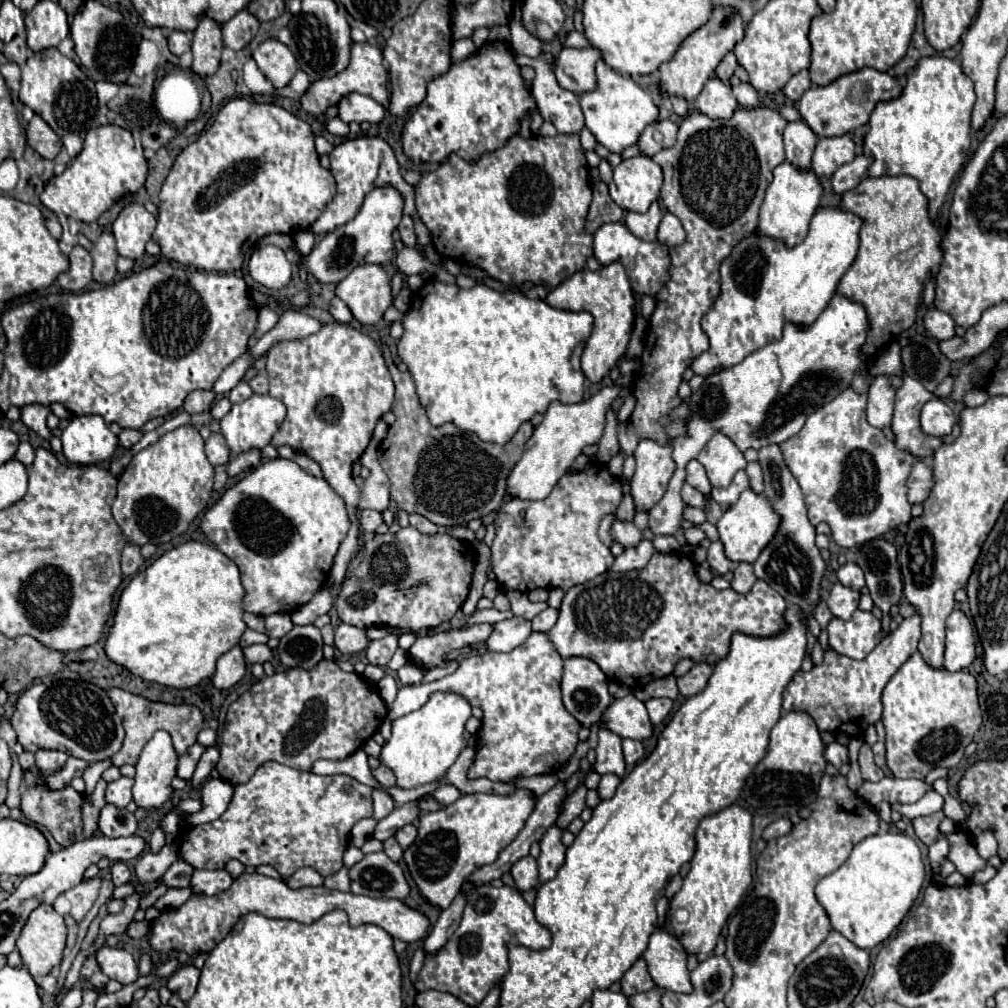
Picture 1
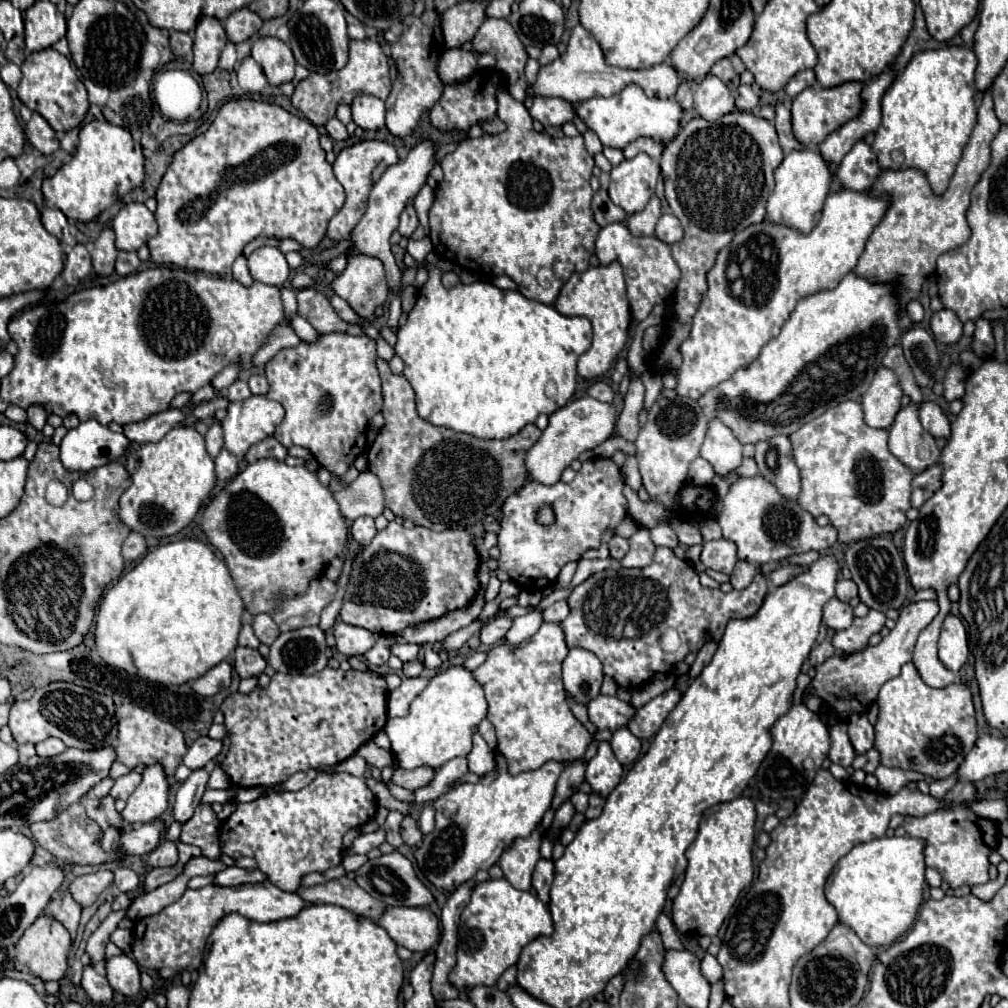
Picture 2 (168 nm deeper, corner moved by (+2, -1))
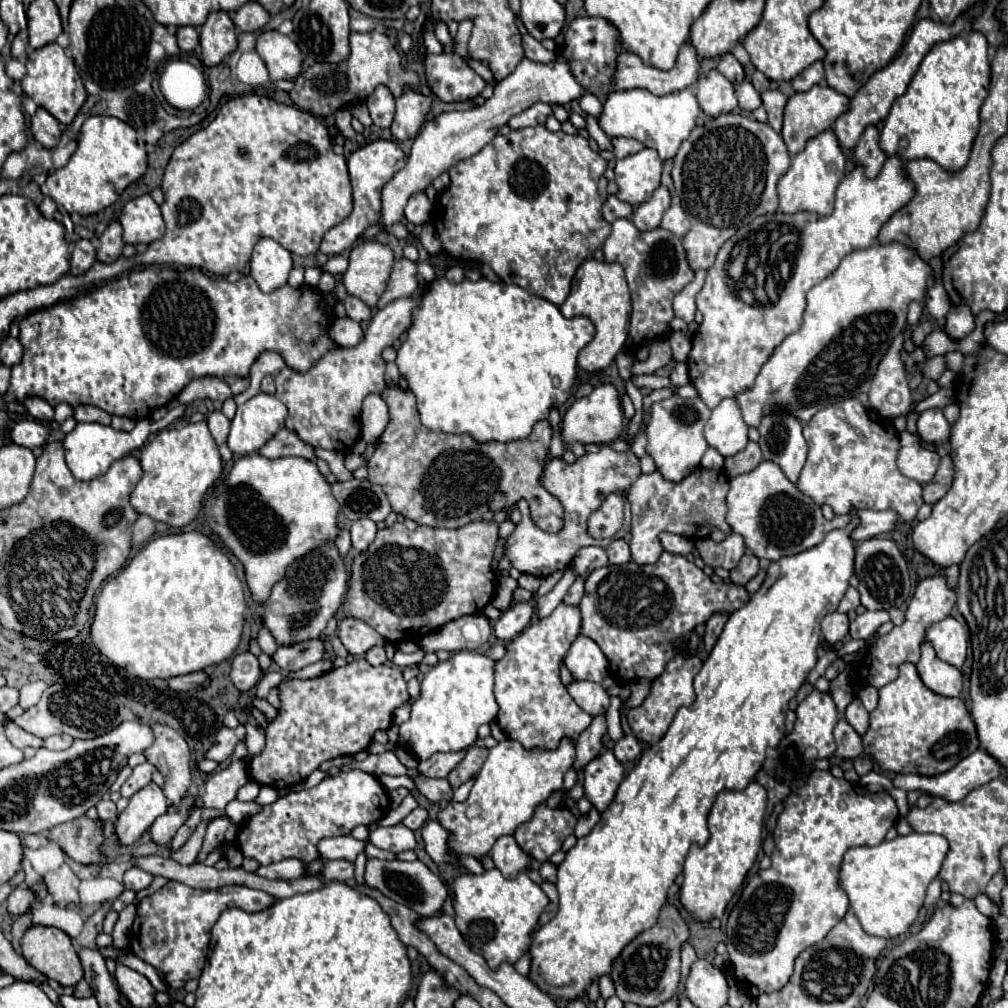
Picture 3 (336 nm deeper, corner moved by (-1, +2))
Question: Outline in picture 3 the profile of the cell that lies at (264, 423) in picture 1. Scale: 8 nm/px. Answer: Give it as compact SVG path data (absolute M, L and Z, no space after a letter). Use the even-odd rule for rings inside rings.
M256 394L242 406L232 420L228 446L236 456L258 452L278 430L284 428L286 406L272 394Z

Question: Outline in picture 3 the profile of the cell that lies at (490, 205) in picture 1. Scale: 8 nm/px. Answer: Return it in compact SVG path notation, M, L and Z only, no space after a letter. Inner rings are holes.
M534 126L534 128L522 128L522 130L512 130L508 136L496 134L492 142L488 142L478 154L458 162L456 166L452 166L448 170L450 174L450 186L444 190L444 194L440 194L434 216L436 216L436 232L440 236L442 248L446 254L454 256L454 258L462 258L462 260L476 260L482 264L488 264L504 282L514 282L516 286L522 286L524 290L530 290L532 294L538 294L540 298L546 298L548 302L554 302L556 306L560 306L568 292L570 292L570 284L572 278L578 270L578 266L586 260L592 258L594 250L602 246L602 242L608 238L610 234L610 224L602 218L602 198L598 196L598 178L604 174L606 170L606 160L594 152L588 144L586 138L574 134L568 136L562 130L560 132L548 132L546 126Z

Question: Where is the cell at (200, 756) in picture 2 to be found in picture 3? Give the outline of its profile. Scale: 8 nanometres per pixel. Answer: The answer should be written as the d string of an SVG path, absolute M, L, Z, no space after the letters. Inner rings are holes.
M242 724L234 730L222 726L214 746L210 746L210 750L206 752L206 758L214 760L214 762L224 762L234 752L234 746L238 740L244 740L244 726Z

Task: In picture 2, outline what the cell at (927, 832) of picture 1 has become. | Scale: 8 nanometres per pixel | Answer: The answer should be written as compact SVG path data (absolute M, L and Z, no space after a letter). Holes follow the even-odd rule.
M957 781L951 791L941 799L947 803L947 809L937 809L929 815L923 817L905 817L903 829L911 837L919 837L927 843L925 847L925 861L927 867L933 867L941 873L943 881L951 885L951 889L957 889L961 885L979 885L989 881L989 855L991 851L997 849L999 845L999 827L991 819L983 819L975 815L969 805L979 801L977 789L973 783L967 781Z

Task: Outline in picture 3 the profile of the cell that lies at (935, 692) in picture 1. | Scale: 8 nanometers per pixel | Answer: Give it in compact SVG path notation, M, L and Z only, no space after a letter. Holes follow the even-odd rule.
M906 662L900 666L900 676L880 688L880 702L874 712L870 712L870 728L864 734L864 754L874 758L874 762L886 770L896 774L920 774L920 776L938 776L946 770L954 768L962 758L970 756L978 750L978 732L974 730L974 720L962 698L942 698L924 686L920 680L916 666Z

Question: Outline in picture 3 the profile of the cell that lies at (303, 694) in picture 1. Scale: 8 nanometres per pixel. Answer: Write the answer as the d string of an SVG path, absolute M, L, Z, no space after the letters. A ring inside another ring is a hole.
M356 658L344 668L334 668L318 678L282 678L278 684L280 690L280 708L276 718L266 726L266 748L252 756L248 762L250 778L262 786L272 788L290 788L308 778L310 772L314 772L322 762L338 758L338 756L354 756L356 752L362 752L370 746L372 736L376 730L386 730L392 724L392 714L398 706L402 706L408 700L406 682L402 678L402 672L394 668L392 664L382 666L370 666L364 658Z

